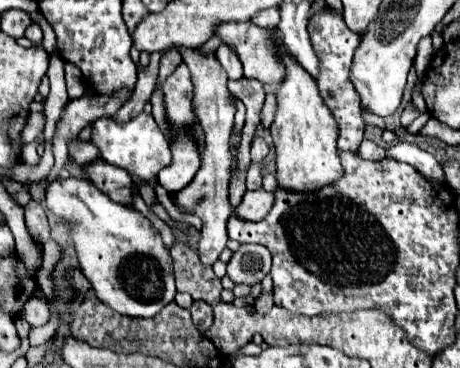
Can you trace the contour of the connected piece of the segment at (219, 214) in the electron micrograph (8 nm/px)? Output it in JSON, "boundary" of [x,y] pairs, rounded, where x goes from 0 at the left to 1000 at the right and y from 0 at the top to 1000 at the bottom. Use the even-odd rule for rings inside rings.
{"boundary":[[[404,130],[396,141],[400,168],[409,174],[413,196],[417,196],[417,223],[426,234],[422,250],[422,299],[426,315],[443,348],[448,364],[448,402],[443,402],[443,424],[439,424],[439,451],[426,467],[422,489],[391,522],[383,522],[378,533],[378,554],[391,571],[409,571],[422,587],[439,592],[439,652],[435,652],[435,707],[443,717],[465,717],[478,696],[478,685],[491,674],[496,658],[496,636],[491,636],[491,598],[504,582],[504,560],[496,549],[496,500],[500,500],[500,451],[504,451],[504,424],[500,424],[500,359],[509,342],[509,283],[504,283],[504,255],[491,239],[496,207],[491,196],[478,185],[474,163],[465,158],[465,147],[439,152],[426,136]]]}

